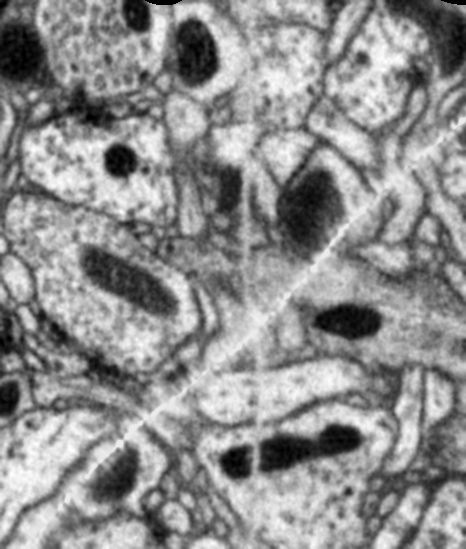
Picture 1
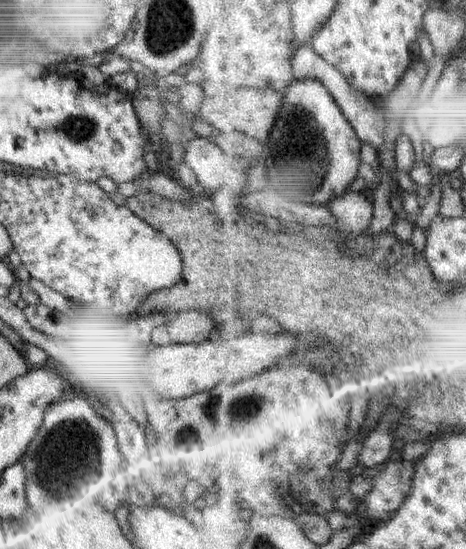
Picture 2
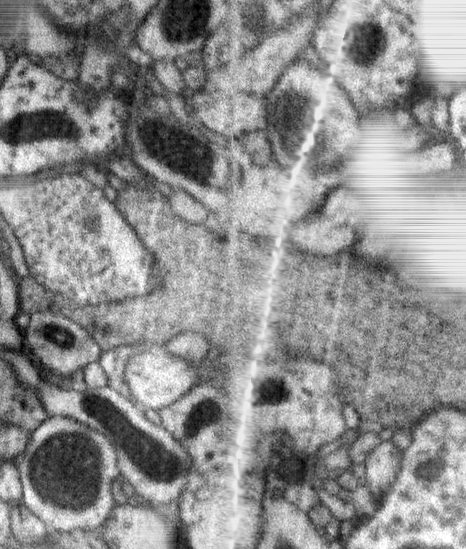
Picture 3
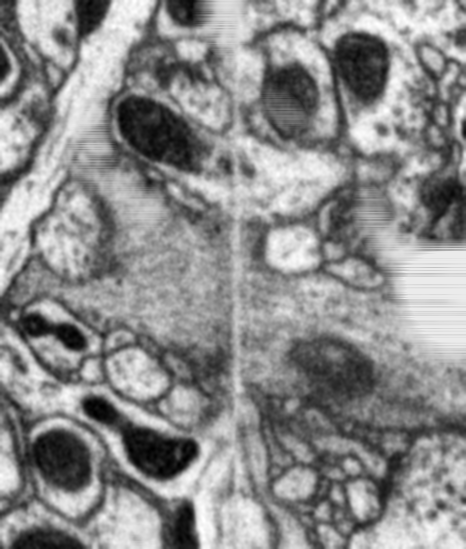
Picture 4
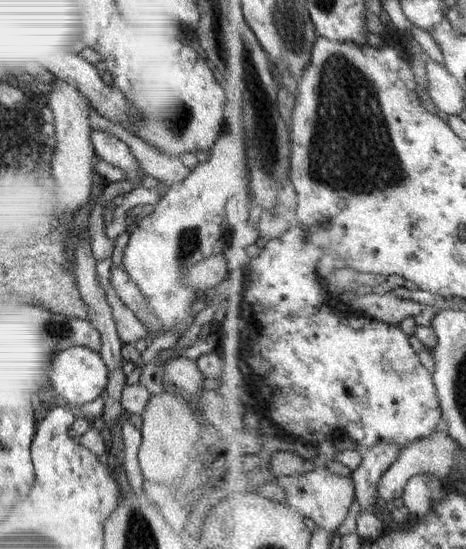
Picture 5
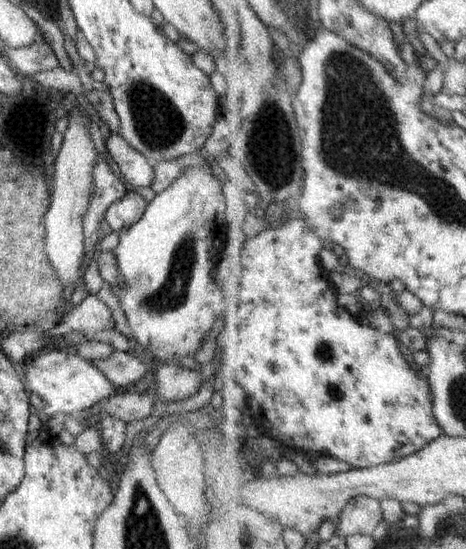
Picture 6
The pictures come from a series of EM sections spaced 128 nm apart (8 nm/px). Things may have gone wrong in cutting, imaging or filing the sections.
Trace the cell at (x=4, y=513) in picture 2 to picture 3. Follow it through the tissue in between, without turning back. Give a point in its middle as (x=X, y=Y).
(x=6, y=484)

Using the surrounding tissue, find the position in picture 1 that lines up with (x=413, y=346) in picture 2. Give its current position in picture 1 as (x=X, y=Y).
(x=430, y=370)

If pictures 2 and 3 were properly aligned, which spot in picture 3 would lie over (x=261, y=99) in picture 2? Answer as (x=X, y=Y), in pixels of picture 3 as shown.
(x=263, y=103)

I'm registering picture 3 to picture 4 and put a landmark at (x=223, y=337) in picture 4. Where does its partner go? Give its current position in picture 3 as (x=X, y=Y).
(x=222, y=345)

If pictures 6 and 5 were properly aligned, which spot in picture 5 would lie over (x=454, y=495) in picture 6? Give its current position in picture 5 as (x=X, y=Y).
(x=457, y=491)

